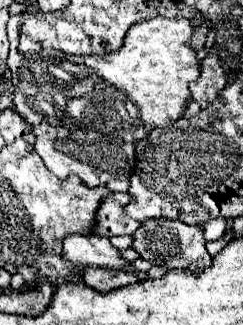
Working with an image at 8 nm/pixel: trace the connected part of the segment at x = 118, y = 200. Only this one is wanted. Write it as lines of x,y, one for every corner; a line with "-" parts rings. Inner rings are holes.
111,192
105,202
101,202
101,210
97,212
97,230
95,234
105,236
123,236
133,234
139,228
139,222
125,214
125,206
131,202
131,194
127,192

